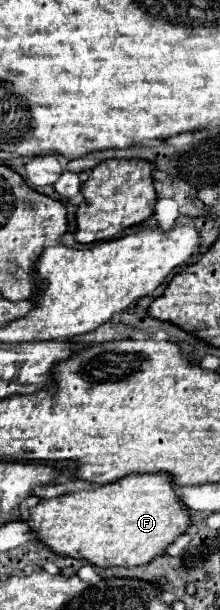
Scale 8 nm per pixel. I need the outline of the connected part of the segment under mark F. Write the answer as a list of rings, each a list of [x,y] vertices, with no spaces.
[[[168,473],[156,475],[128,475],[116,483],[102,485],[94,491],[76,491],[70,495],[42,499],[34,509],[30,509],[28,517],[30,527],[36,531],[38,541],[44,541],[52,551],[60,555],[70,555],[76,559],[86,559],[98,567],[136,567],[146,565],[152,559],[164,555],[166,547],[176,541],[176,537],[184,535],[190,527],[190,511],[184,507],[176,493],[176,483]]]

